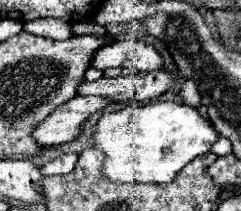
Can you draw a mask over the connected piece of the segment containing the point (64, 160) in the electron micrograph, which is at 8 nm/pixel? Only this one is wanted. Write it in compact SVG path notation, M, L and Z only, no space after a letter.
M66 153L66 155L60 155L58 159L52 159L46 165L42 165L40 171L44 175L66 175L66 173L70 173L74 169L76 161L78 161L76 153Z

